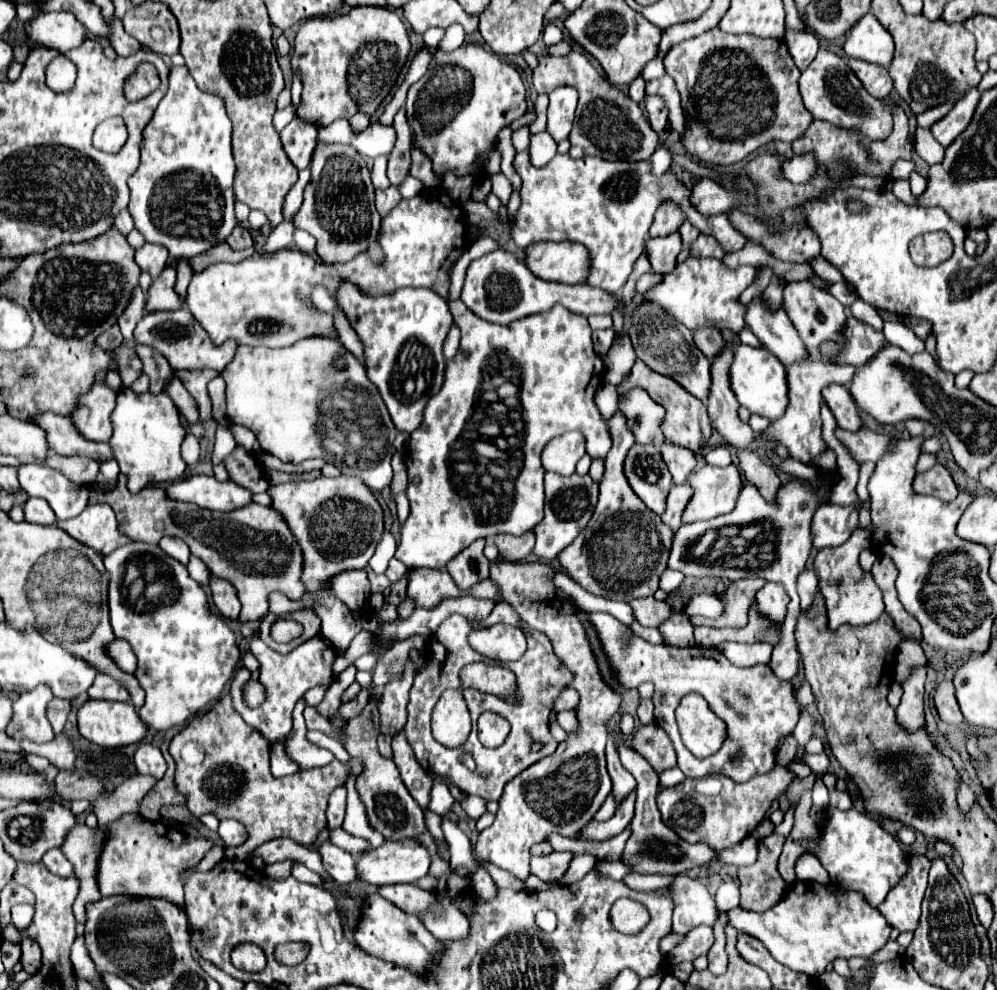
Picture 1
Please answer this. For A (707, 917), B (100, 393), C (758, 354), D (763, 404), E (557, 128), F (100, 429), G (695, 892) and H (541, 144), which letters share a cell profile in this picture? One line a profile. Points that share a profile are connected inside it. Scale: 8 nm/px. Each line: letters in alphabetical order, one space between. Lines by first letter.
A G
B F
C D
E
H

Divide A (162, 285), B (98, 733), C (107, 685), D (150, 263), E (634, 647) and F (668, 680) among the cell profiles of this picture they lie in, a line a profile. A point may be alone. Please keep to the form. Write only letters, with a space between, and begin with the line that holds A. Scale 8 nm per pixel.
A
B
C
D
E F

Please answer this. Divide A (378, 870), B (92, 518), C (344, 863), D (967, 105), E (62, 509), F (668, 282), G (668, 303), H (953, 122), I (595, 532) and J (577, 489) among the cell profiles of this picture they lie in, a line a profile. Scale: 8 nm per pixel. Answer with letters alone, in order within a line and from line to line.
A
B
C
D H
E
F G
I
J

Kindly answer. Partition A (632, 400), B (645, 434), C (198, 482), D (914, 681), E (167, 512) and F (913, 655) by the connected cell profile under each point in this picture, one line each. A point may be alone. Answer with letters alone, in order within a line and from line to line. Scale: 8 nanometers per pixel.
A B
C
D
E
F

